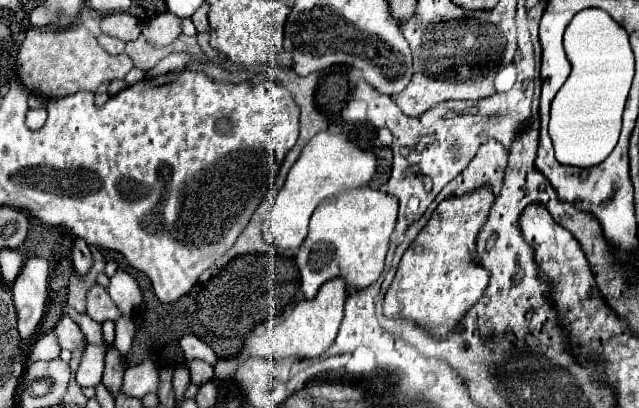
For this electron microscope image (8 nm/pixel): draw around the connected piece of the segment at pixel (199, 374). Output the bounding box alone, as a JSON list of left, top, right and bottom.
[183,359,213,385]

